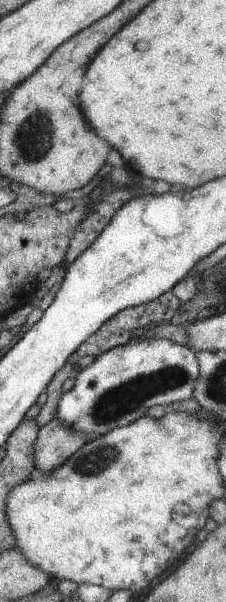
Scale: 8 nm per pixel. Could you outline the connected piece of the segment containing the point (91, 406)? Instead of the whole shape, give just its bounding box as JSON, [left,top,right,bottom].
[54,339,199,438]

